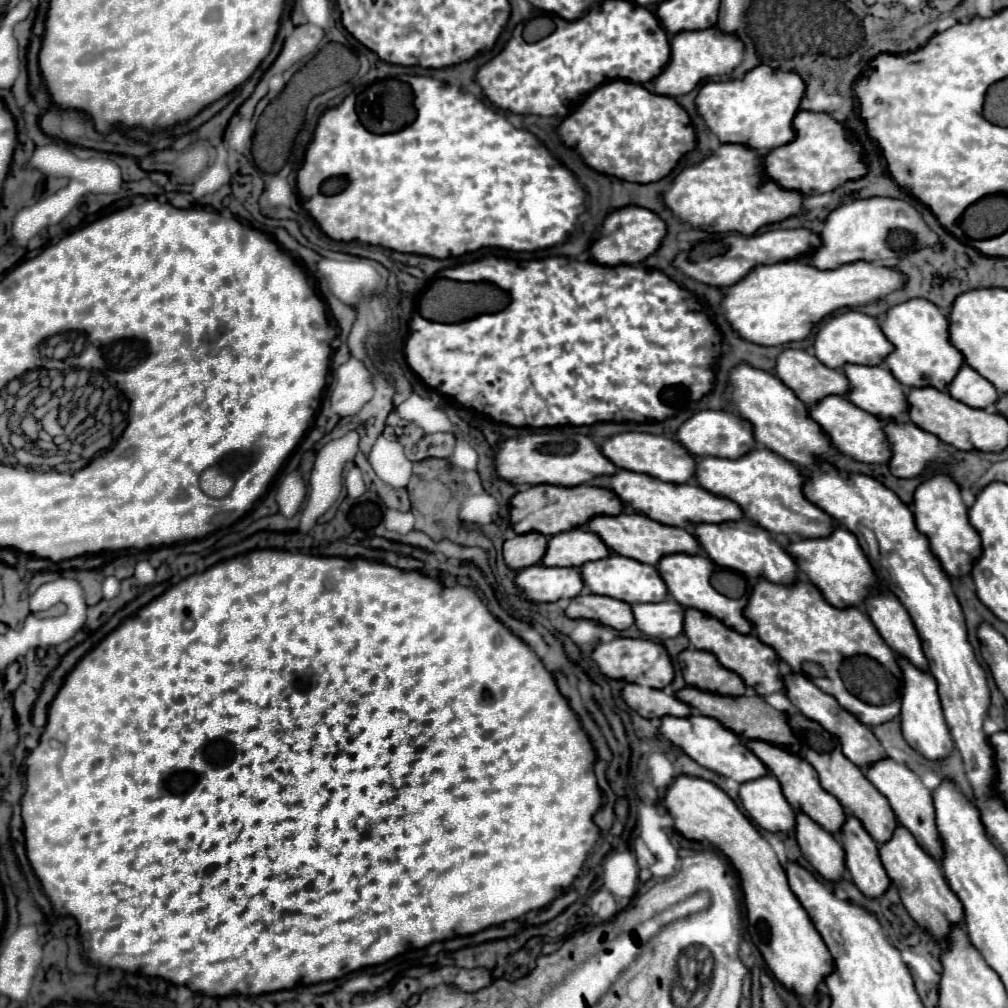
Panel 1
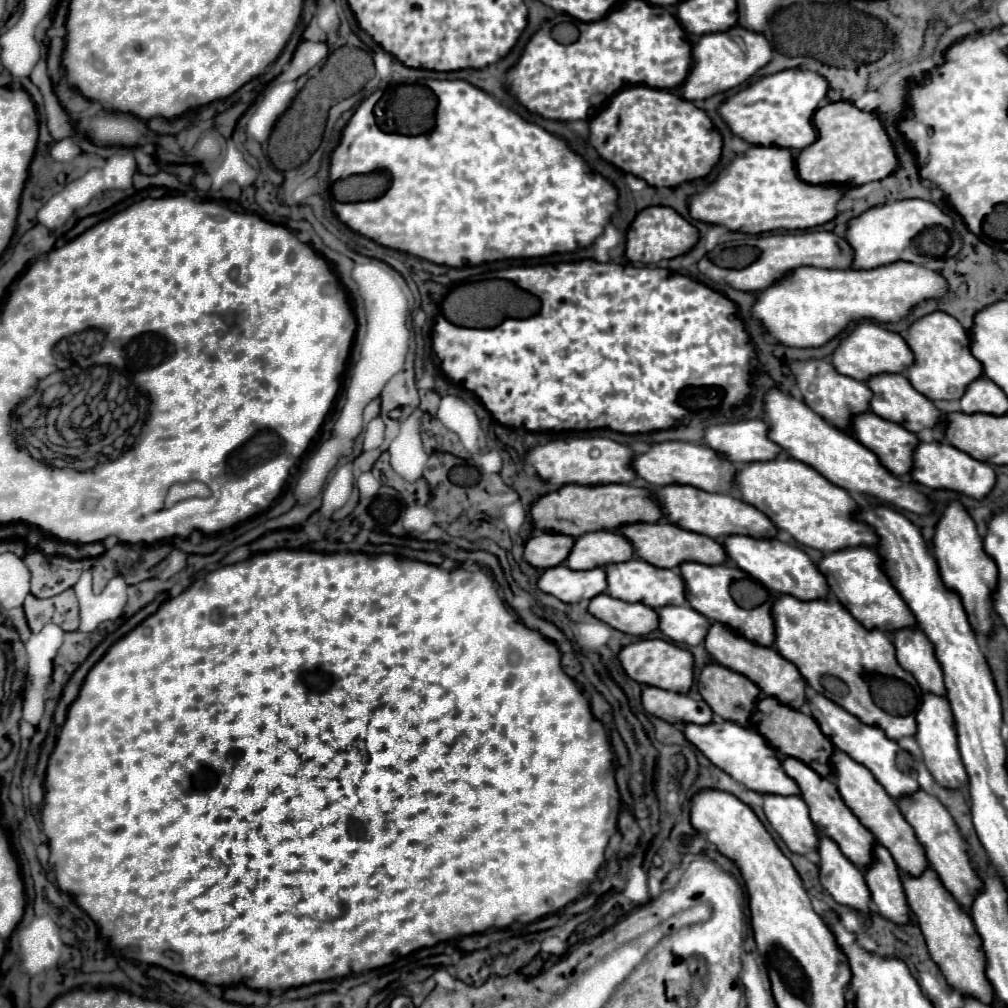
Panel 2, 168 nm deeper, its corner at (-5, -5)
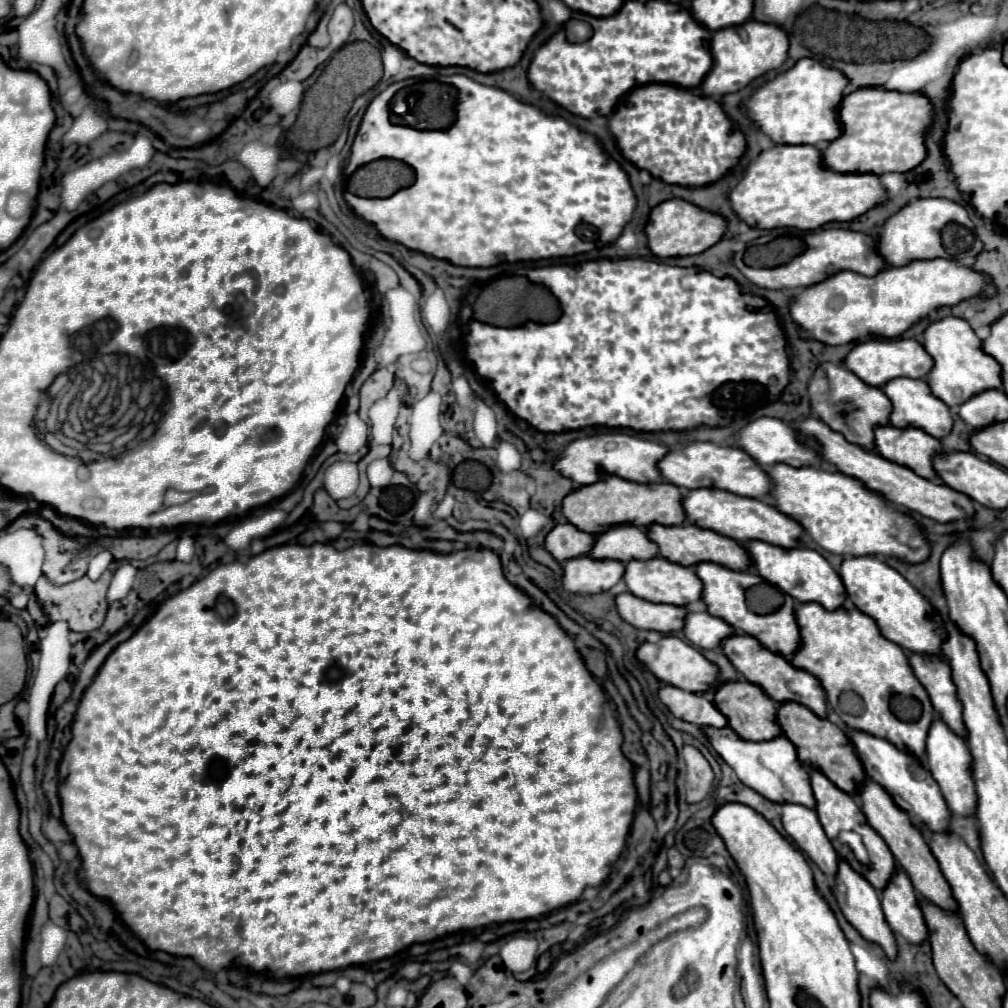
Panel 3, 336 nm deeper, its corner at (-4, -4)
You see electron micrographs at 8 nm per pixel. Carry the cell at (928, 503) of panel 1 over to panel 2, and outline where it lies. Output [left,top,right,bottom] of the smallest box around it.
[933,500,997,634]

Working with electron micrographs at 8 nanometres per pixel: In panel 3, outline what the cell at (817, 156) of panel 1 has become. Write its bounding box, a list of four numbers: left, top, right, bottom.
[824,87,934,173]

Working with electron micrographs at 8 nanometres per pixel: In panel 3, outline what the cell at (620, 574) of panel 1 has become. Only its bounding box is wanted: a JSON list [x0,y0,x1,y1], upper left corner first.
[624,557,702,607]

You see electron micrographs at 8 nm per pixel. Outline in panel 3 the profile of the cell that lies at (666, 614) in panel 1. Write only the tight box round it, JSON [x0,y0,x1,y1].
[684,613,736,651]

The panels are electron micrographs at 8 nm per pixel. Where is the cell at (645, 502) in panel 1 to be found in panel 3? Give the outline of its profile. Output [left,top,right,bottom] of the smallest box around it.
[684,489,804,547]

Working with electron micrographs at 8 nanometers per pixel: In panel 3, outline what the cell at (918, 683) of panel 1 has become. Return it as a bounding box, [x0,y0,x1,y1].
[926,717,976,817]

